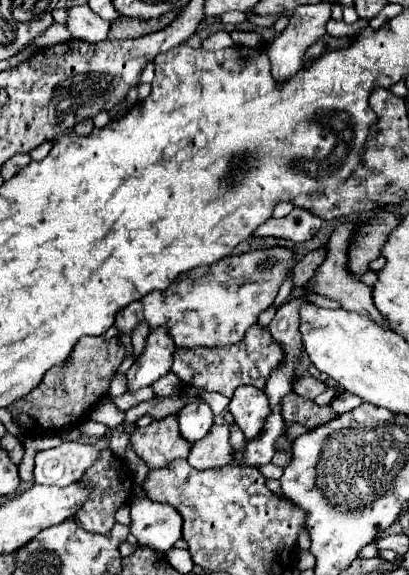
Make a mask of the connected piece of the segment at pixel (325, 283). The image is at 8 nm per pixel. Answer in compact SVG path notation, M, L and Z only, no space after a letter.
M348 220L348 222L342 222L342 224L336 226L336 230L330 234L330 240L328 240L328 246L326 246L326 260L322 262L322 266L316 272L316 286L314 286L314 280L310 280L308 286L312 286L318 294L336 300L344 310L358 312L360 316L376 320L376 324L380 324L382 328L390 328L388 318L382 312L378 312L378 308L374 306L372 288L362 284L360 280L356 280L354 276L350 276L350 272L346 270L346 248L348 248L348 240L350 240L350 236L356 228L358 228L358 222L354 222L354 220Z

